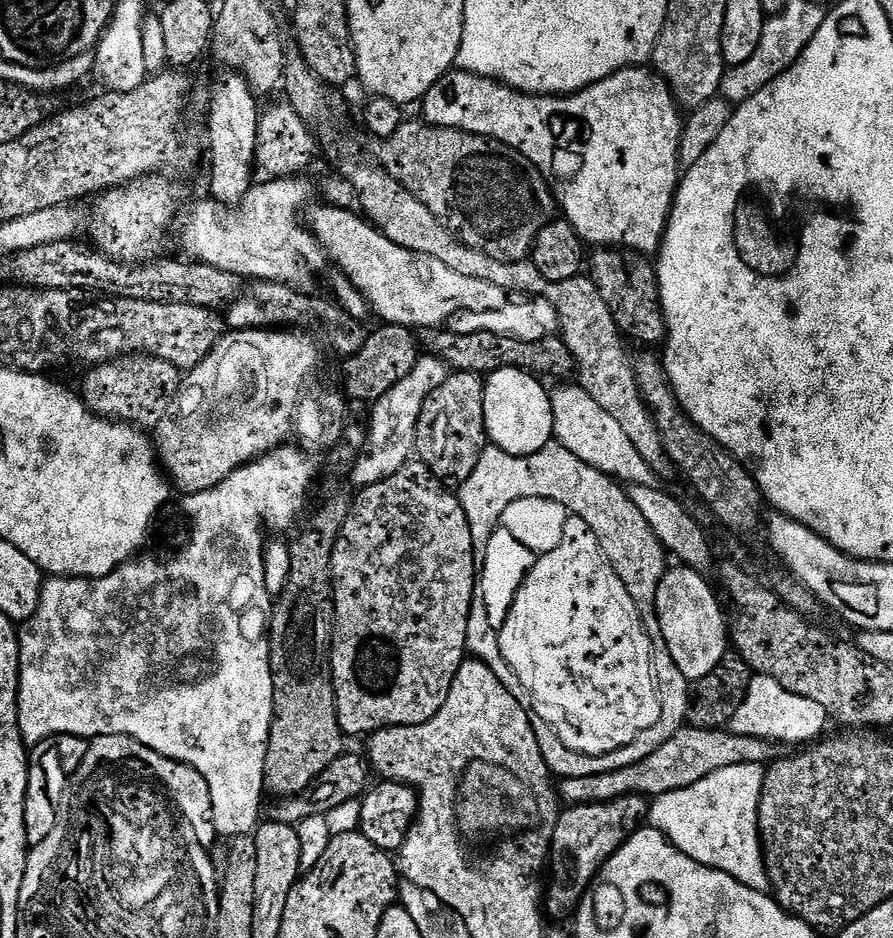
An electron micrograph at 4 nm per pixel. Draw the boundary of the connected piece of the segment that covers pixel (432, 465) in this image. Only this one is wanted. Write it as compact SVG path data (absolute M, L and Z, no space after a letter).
M453 371L422 406L416 427L414 452L419 463L425 464L443 484L464 484L474 473L484 449L490 444L484 421L485 387L483 375Z

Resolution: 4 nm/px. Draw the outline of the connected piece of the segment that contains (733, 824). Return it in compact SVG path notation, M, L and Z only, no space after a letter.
M763 764L726 766L726 770L718 770L702 778L694 782L694 786L670 790L651 801L647 823L664 833L672 841L672 845L690 859L708 868L716 868L719 872L726 872L754 890L768 892L770 888L768 866L760 835L760 799L764 793L765 771Z

